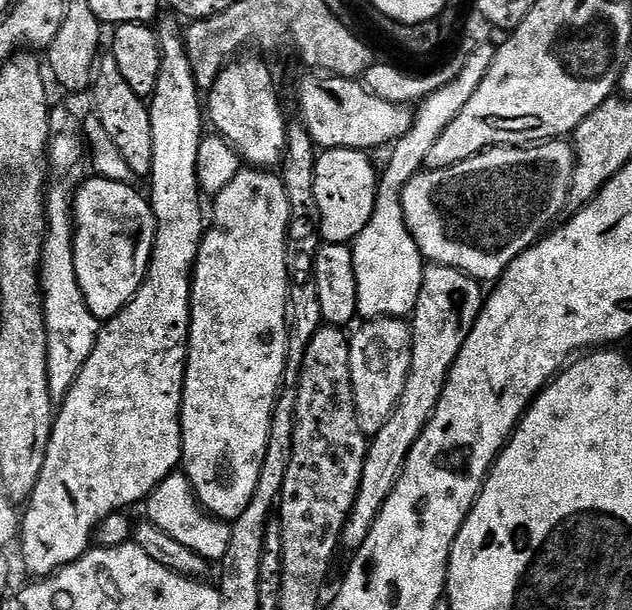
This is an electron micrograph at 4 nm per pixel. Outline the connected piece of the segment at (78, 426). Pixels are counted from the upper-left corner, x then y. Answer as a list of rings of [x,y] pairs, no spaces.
[[[166,21],[162,26],[157,26],[158,46],[162,52],[160,63],[160,79],[156,79],[156,91],[148,98],[150,106],[150,118],[152,119],[152,171],[148,178],[150,193],[148,200],[150,209],[154,212],[154,246],[150,256],[150,266],[146,268],[146,277],[142,285],[136,291],[134,298],[128,302],[115,317],[110,318],[101,326],[98,338],[92,353],[84,363],[83,369],[79,371],[78,378],[72,383],[66,398],[57,406],[56,416],[51,427],[50,442],[47,454],[44,458],[43,470],[39,473],[39,481],[32,491],[28,504],[20,517],[20,542],[22,541],[22,561],[26,569],[31,573],[31,578],[45,579],[58,572],[59,569],[76,563],[88,552],[92,545],[94,529],[108,515],[125,510],[126,505],[134,505],[145,502],[146,498],[156,486],[160,484],[169,473],[175,472],[182,463],[182,392],[184,391],[184,379],[186,378],[186,351],[190,344],[190,282],[194,276],[194,265],[198,261],[198,252],[202,246],[204,236],[204,224],[202,225],[203,194],[198,188],[198,156],[200,155],[200,143],[204,136],[202,121],[204,125],[204,101],[200,96],[200,90],[196,79],[192,75],[192,63],[188,63],[188,53],[184,33],[181,28],[177,29],[172,22]]]

